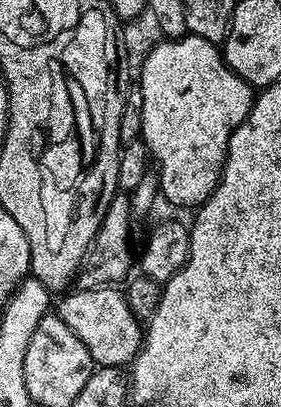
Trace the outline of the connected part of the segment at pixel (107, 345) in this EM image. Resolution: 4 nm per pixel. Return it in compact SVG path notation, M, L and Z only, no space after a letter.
M99 284L96 290L79 290L76 294L68 293L66 295L68 298L57 307L60 320L69 324L69 328L73 328L73 336L77 336L77 340L81 340L81 344L85 344L85 348L89 348L92 363L99 368L104 366L126 367L139 353L145 333L140 319L136 318L135 313L129 308L126 297L120 291L118 294L114 290L115 288L111 284Z

